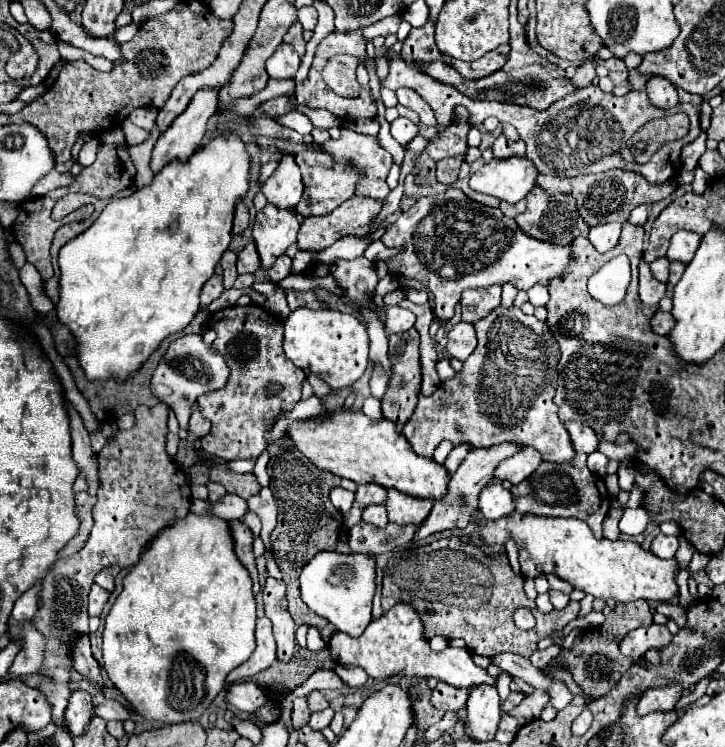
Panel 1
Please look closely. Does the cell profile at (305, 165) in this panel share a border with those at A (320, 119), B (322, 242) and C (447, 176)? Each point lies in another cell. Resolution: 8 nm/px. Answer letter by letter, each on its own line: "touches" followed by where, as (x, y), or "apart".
A: apart
B: touches (332, 210)
C: apart

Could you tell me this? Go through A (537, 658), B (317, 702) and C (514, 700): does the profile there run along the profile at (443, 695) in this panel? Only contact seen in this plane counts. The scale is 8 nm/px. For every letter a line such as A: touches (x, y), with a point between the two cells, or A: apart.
A: apart
B: apart
C: apart

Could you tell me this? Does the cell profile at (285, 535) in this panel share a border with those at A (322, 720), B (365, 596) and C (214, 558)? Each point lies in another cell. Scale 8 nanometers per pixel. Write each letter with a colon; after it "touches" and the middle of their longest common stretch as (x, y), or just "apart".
A: apart
B: touches (300, 590)
C: apart

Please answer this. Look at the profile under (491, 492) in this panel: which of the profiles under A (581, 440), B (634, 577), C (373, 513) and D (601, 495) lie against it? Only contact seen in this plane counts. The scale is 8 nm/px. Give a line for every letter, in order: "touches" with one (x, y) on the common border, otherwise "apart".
A: apart
B: touches (490, 518)
C: apart
D: touches (512, 500)

